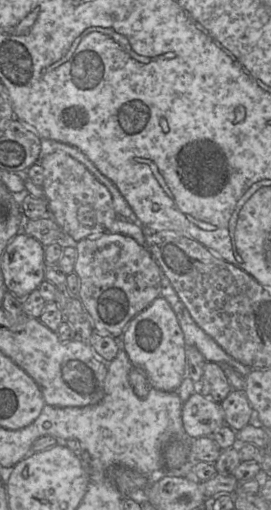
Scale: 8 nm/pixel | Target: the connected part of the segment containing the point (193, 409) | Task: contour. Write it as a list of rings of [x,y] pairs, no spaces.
[[[197,390],[183,403],[182,421],[188,437],[209,437],[225,424],[224,411]]]

